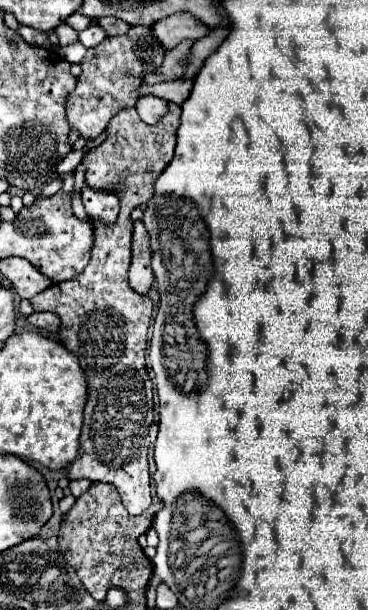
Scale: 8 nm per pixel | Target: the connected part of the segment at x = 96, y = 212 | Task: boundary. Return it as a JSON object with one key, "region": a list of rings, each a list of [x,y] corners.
{"region":[[[90,186],[82,188],[82,202],[86,208],[86,214],[92,220],[102,220],[106,224],[114,222],[120,210],[120,198],[112,190],[94,190]]]}

